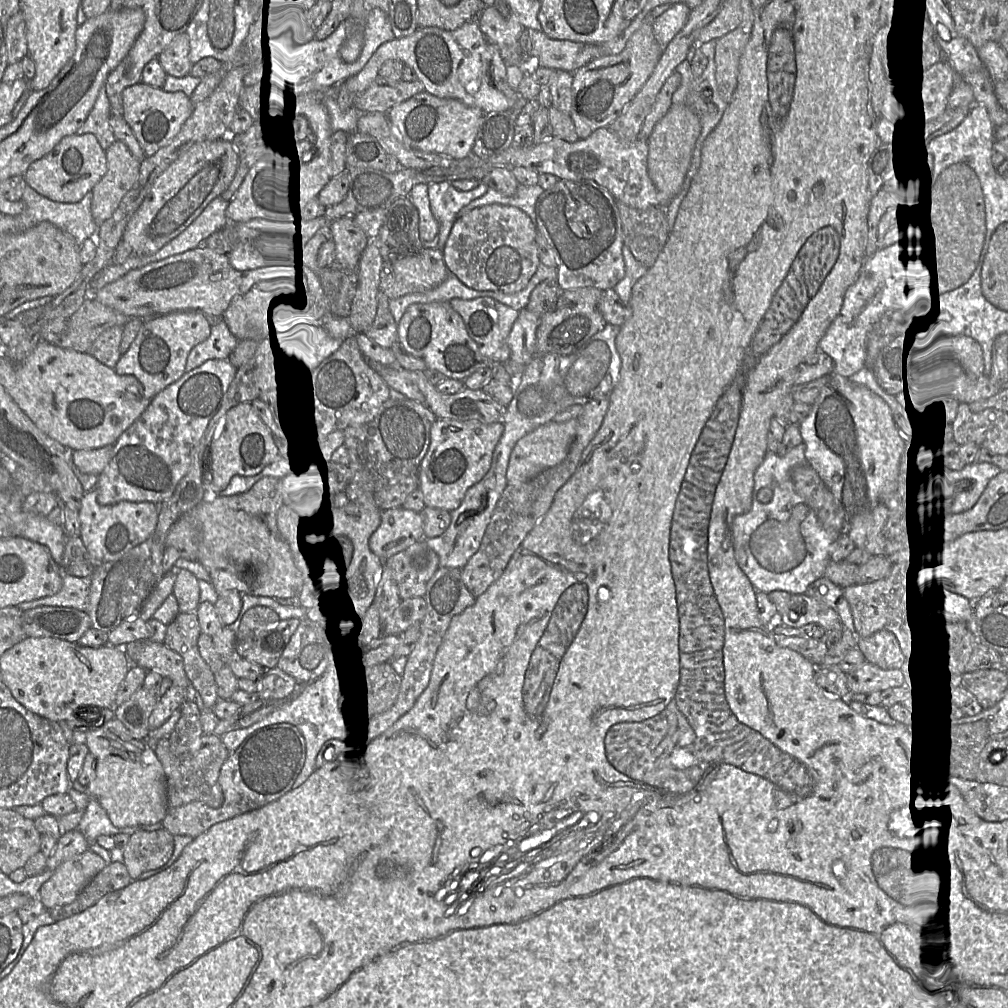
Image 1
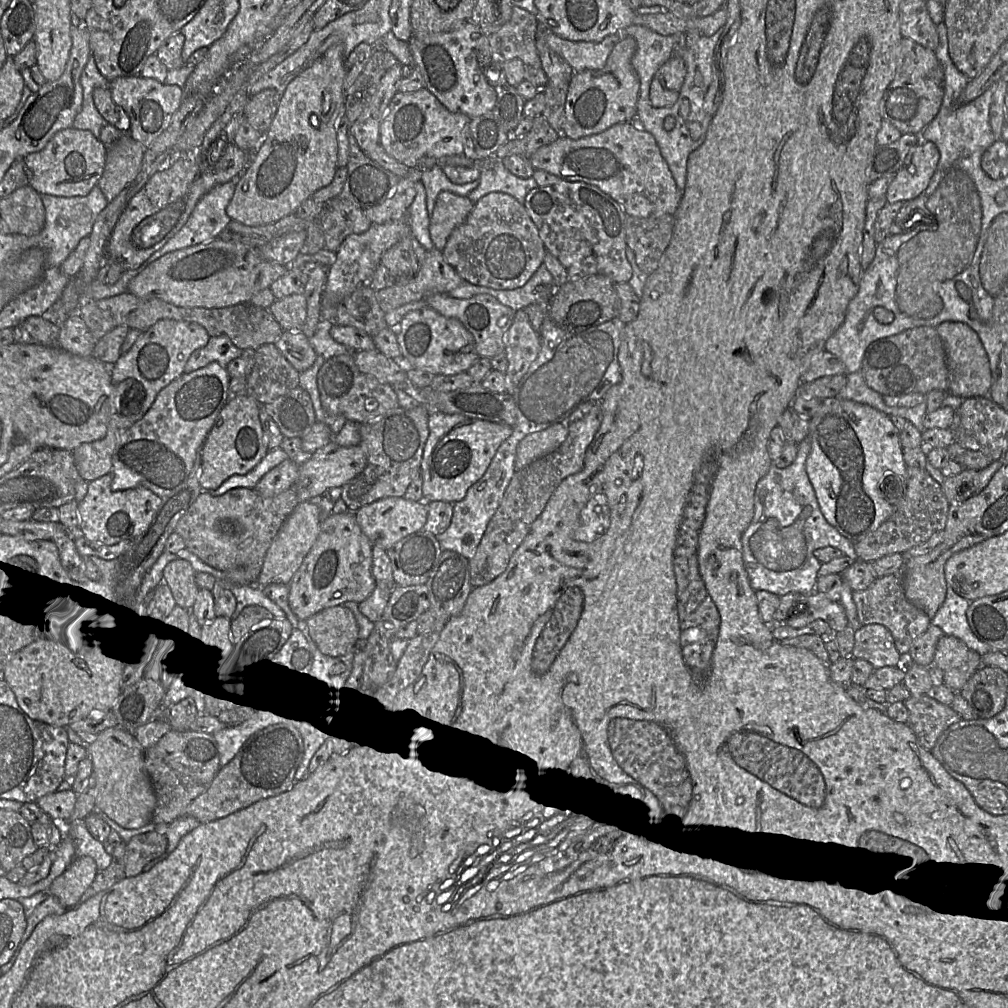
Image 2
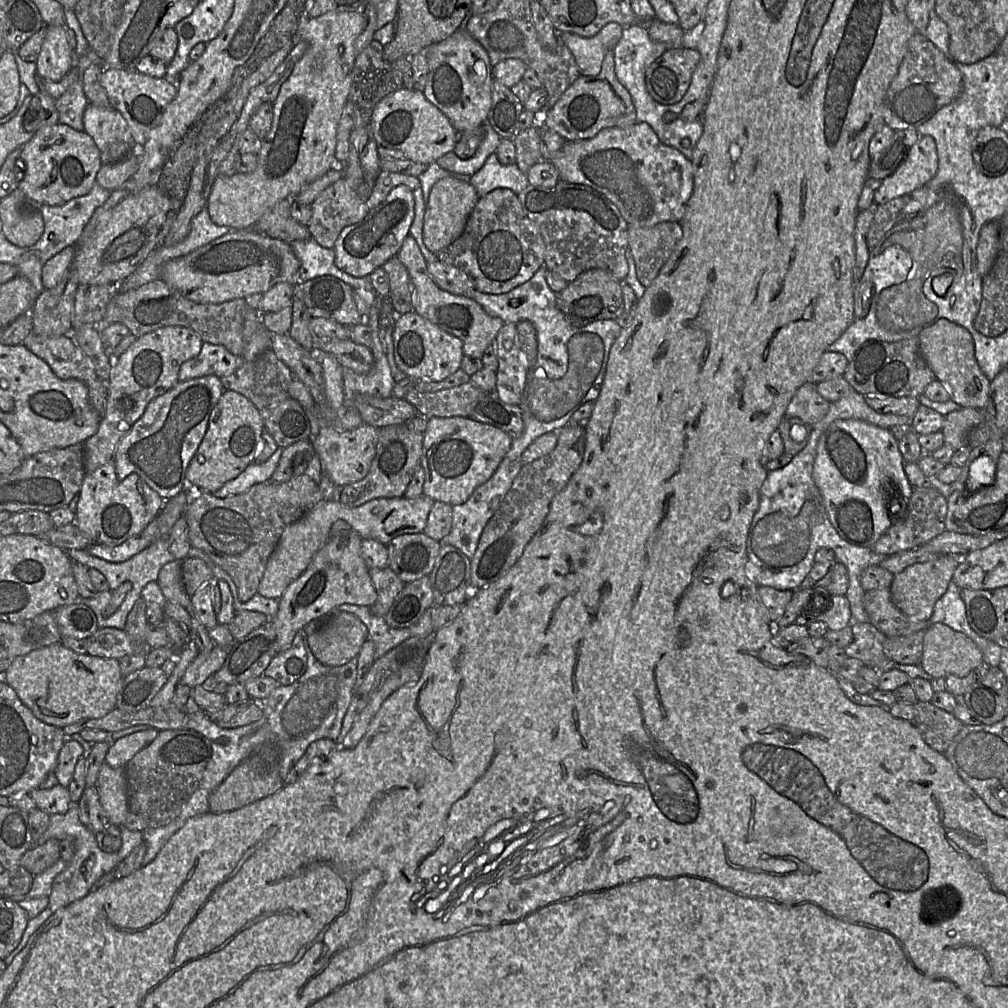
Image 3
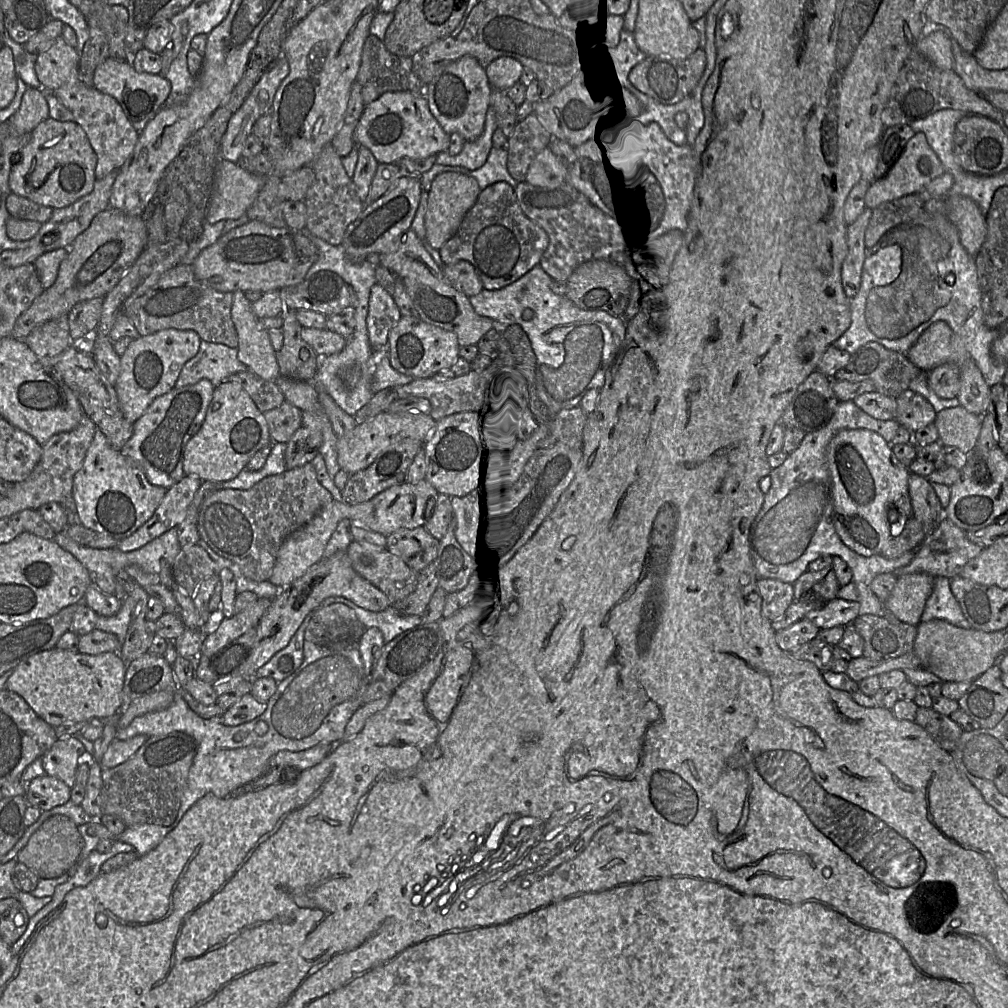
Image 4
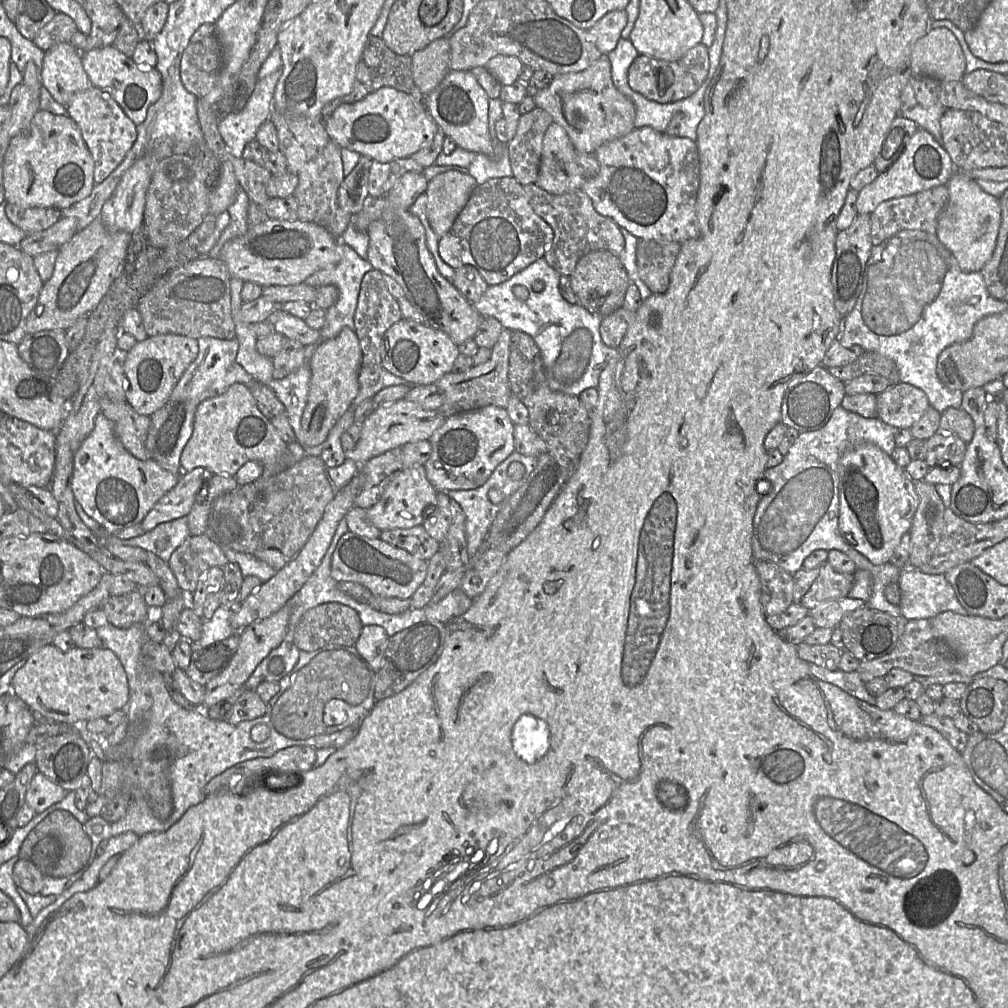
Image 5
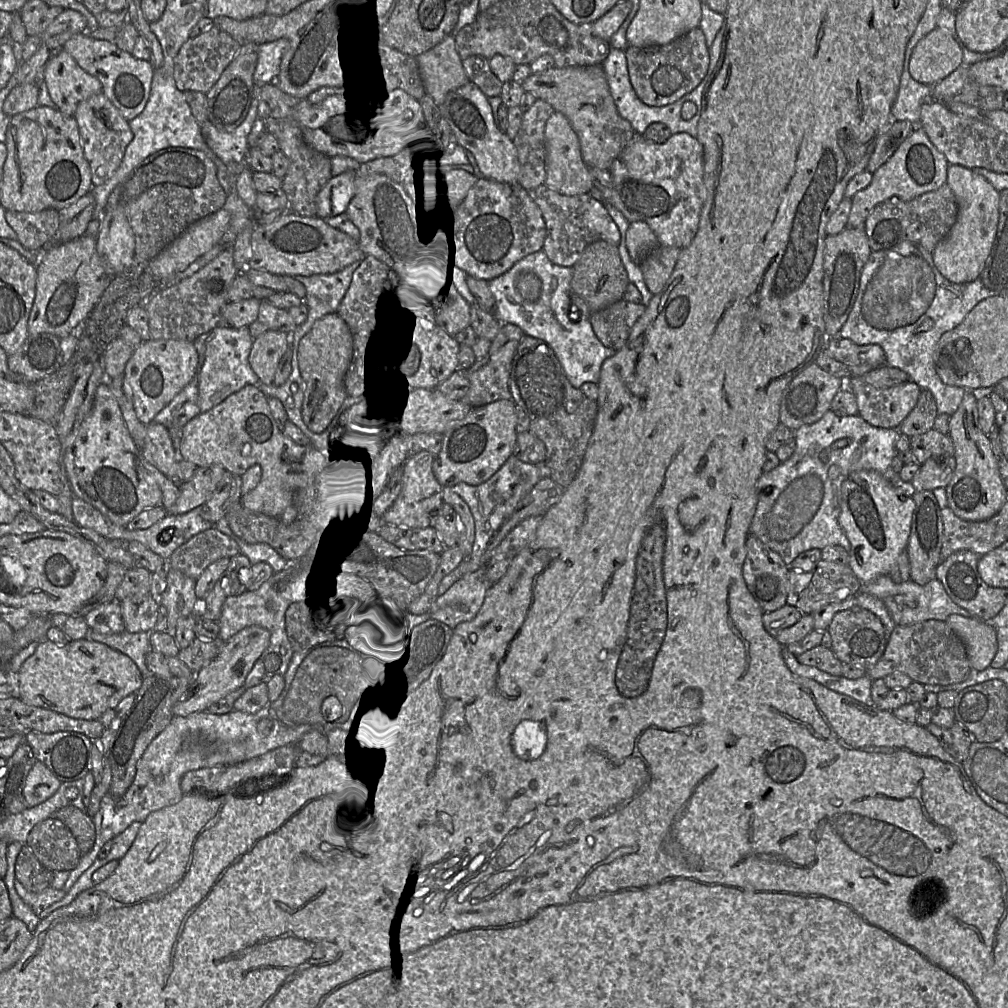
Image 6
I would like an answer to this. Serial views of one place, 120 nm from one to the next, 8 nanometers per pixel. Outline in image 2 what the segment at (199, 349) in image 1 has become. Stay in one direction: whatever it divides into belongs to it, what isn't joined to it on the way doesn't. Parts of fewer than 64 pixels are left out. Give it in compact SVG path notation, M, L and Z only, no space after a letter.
M210 336L204 347L192 352L184 367L184 373L193 372L212 362L226 367L241 354L242 349L235 346L227 336Z

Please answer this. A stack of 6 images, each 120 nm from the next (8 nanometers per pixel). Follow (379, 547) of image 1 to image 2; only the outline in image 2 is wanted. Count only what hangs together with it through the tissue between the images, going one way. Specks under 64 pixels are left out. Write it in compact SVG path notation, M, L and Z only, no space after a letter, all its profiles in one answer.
M387 497L365 505L355 511L356 520L373 545L388 550L404 537L423 530L428 517L428 504L414 502L405 497Z

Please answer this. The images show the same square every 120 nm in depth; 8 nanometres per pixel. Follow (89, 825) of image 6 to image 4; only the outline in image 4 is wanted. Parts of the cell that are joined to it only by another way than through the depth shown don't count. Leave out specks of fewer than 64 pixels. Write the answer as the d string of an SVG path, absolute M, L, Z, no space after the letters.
M56 814L46 819L31 835L27 844L18 852L16 859L33 871L39 878L57 878L68 872L77 862L84 839L78 826L67 816Z

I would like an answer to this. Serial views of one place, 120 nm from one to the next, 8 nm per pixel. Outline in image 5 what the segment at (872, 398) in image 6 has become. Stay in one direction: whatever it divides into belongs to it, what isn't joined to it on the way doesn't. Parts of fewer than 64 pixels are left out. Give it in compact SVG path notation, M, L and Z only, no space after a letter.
M903 382L876 396L877 418L898 429L910 429L930 406L921 389Z

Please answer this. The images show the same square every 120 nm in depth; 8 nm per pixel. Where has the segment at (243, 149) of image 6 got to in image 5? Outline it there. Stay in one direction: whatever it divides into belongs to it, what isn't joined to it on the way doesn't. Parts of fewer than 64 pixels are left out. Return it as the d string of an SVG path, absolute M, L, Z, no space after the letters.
M281 69L258 79L244 108L237 113L221 116L218 131L227 152L240 158L245 145L254 140L258 128L270 118L273 110L273 96Z

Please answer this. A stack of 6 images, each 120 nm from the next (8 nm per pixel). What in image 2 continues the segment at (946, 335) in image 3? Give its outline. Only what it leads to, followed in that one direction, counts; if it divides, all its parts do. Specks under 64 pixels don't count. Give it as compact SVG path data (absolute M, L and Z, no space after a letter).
M943 322L935 329L943 342L946 353L947 393L962 399L987 396L991 386L992 373L986 351L976 332L958 322Z

